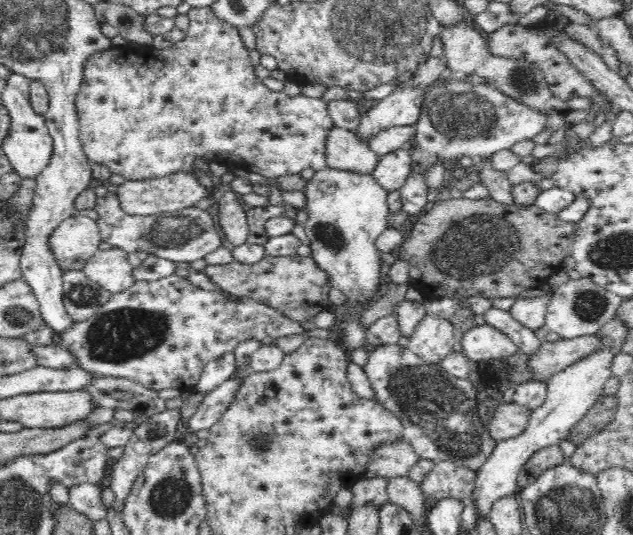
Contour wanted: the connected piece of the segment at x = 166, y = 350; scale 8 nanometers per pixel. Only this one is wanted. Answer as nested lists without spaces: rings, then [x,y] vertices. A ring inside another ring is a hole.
[[[173,274],[157,281],[136,281],[127,291],[112,294],[96,315],[87,321],[73,323],[71,329],[57,337],[57,343],[73,352],[78,367],[89,373],[126,377],[155,391],[175,388],[187,394],[197,385],[201,371],[209,361],[234,352],[242,341],[257,338],[269,345],[285,335],[304,333],[305,337],[309,337],[307,332],[301,322],[293,321],[257,300],[240,298],[231,302],[219,293],[193,285],[186,277]]]

